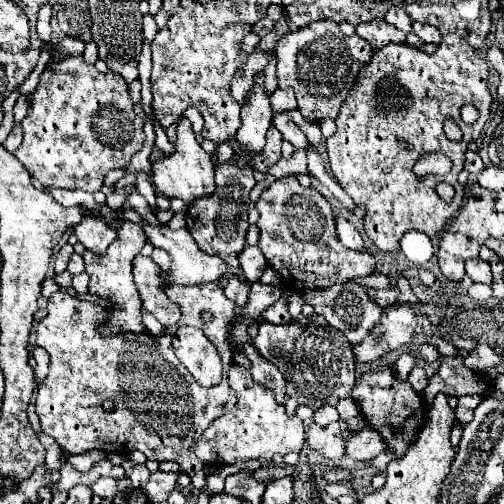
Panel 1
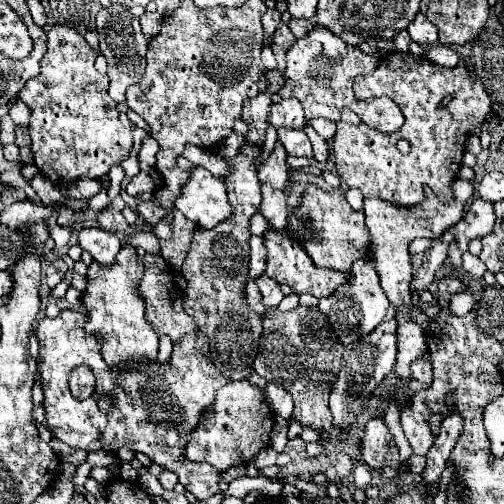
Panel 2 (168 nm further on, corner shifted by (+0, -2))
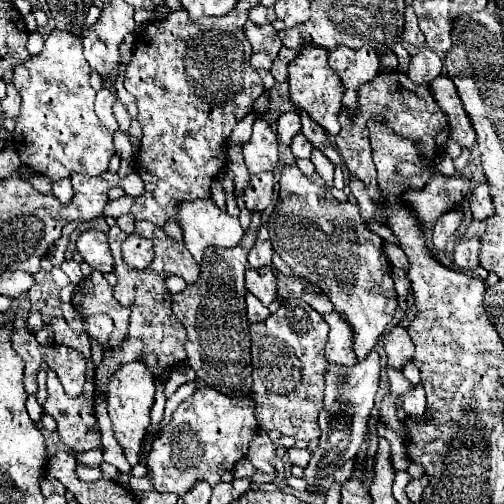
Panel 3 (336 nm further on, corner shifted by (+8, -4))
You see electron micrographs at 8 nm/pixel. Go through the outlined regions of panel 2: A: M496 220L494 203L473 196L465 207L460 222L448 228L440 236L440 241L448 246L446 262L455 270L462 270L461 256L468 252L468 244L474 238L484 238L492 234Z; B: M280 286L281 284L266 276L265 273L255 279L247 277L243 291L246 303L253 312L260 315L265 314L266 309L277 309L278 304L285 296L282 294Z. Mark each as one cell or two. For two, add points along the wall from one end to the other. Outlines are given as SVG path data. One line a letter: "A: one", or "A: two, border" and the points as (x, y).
A: one
B: two, border (254, 279), (253, 281), (259, 290), (261, 302), (266, 308)

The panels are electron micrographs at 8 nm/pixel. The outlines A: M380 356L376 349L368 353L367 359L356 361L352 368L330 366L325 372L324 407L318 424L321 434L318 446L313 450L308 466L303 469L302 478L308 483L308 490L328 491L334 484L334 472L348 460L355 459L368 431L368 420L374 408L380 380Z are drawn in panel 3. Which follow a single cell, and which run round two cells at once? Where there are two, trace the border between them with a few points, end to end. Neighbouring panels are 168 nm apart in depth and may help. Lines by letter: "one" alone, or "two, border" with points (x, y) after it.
A: one

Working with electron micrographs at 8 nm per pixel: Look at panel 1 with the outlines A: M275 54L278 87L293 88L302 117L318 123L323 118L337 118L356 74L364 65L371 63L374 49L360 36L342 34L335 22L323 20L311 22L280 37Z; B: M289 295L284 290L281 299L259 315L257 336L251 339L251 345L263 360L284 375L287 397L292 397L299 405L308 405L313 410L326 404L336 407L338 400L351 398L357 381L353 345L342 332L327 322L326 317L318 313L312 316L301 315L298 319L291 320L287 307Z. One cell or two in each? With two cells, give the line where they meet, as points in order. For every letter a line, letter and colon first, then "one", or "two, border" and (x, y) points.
A: one
B: two, border (291, 320), (279, 324), (270, 320), (262, 320), (260, 322)

